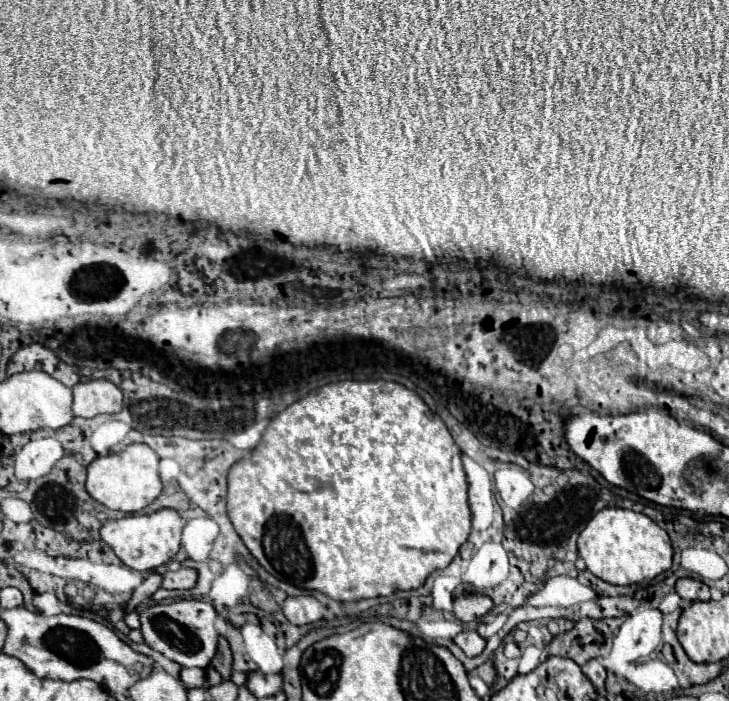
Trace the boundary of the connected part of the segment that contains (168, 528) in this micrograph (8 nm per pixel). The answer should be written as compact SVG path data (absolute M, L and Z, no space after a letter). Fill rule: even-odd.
M160 509L150 515L128 515L116 521L106 521L100 529L100 537L112 547L116 557L134 571L154 571L156 567L168 563L180 549L184 519L176 509Z

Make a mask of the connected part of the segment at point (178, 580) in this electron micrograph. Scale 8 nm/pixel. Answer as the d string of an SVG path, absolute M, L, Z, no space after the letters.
M182 567L178 571L168 571L164 575L164 581L162 581L162 587L166 589L192 589L196 585L196 579L198 579L198 571L192 569L192 567Z

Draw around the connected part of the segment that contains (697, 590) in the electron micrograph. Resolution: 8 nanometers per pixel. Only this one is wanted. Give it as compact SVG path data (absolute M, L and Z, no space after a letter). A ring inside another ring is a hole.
M682 577L676 581L676 593L686 601L708 601L710 589L706 583L690 577Z

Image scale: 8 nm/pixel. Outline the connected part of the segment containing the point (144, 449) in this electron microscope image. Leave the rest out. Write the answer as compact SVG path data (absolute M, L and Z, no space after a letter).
M132 443L120 453L98 455L86 469L88 471L86 491L96 501L100 501L110 509L124 513L142 511L162 493L162 481L158 477L158 461L160 461L158 455L144 443Z

